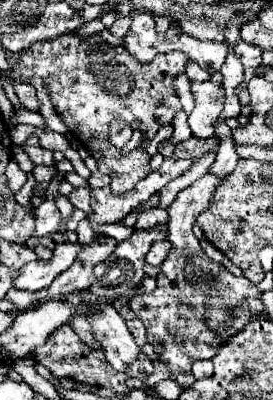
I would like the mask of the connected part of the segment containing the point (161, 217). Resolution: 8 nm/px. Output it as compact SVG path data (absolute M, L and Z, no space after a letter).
M149 209L149 211L143 211L139 217L137 217L137 223L135 227L139 229L151 229L151 227L157 227L157 225L167 225L169 221L169 215L165 209Z

